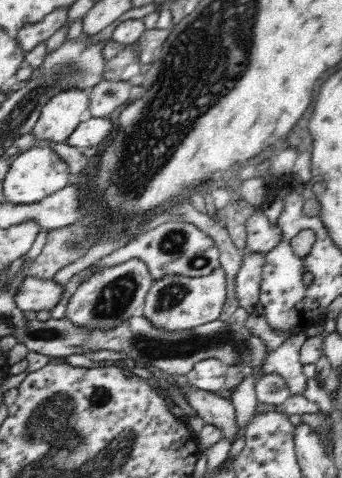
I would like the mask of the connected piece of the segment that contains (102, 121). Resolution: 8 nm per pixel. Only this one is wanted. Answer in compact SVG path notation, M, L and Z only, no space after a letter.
M87 116L76 126L76 130L72 130L65 144L80 150L101 146L102 142L106 142L106 138L110 138L111 130L112 124L108 117L94 119Z

